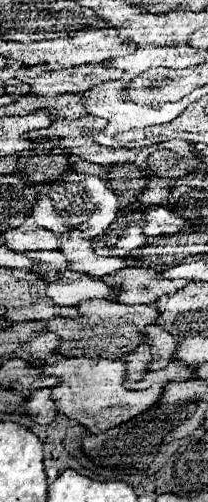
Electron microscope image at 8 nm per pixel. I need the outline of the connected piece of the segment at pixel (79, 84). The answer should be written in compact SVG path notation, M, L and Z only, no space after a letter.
M101 63L83 67L57 69L57 71L33 71L31 67L21 69L21 79L31 85L33 95L59 95L59 93L83 93L95 85L117 79L123 75L121 69L113 69Z

